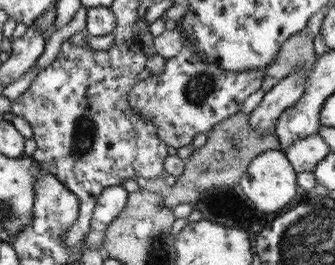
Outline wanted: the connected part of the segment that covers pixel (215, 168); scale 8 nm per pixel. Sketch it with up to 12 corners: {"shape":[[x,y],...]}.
{"shape":[[240,110],[206,133],[164,193],[194,205],[238,183],[253,158],[280,146]]}

